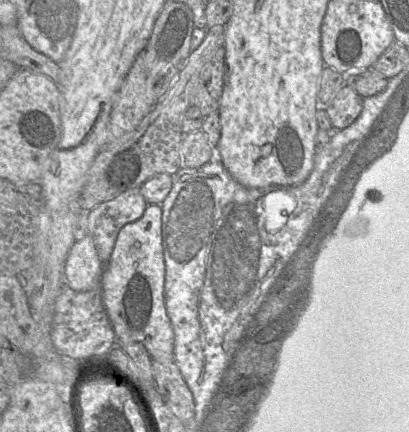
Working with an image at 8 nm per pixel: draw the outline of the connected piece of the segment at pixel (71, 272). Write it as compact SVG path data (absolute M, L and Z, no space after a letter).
M86 234L74 242L68 253L65 284L78 292L93 290L100 286L104 266L92 237Z

